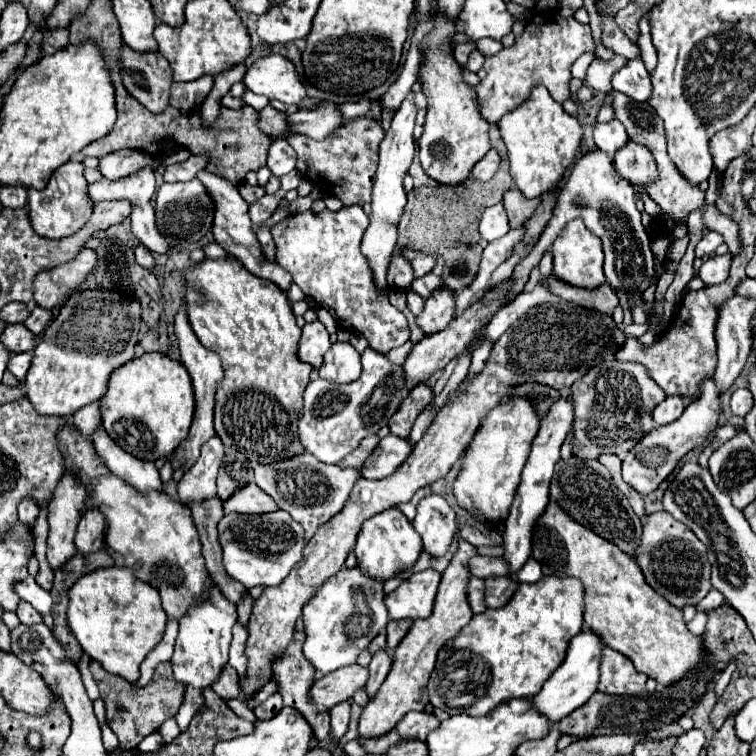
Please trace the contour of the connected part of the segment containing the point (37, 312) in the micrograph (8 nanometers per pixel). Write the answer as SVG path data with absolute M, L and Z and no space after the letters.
M37 306L37 308L31 312L31 316L25 320L25 328L27 328L29 332L33 332L35 336L41 336L49 320L51 320L51 312Z

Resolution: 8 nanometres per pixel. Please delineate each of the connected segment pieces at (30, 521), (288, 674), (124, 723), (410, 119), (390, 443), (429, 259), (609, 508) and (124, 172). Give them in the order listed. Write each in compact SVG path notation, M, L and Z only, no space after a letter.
M23 498L23 500L21 500L21 506L19 506L19 518L21 518L29 528L33 528L37 514L39 514L37 502L33 502L31 498Z
M295 632L291 638L291 648L273 664L273 680L279 682L279 694L283 696L283 704L299 710L305 720L313 726L315 734L319 740L325 740L329 736L329 712L317 712L315 706L309 702L309 688L315 678L315 670L311 662L303 654L303 642L305 642L305 632Z
M91 662L89 670L101 690L101 698L105 702L105 710L107 710L107 724L109 728L115 732L115 736L121 742L121 748L125 750L133 750L137 748L137 744L159 730L159 726L177 714L181 702L183 702L183 694L185 694L185 686L181 686L181 682L173 682L173 670L169 662L161 662L155 672L151 682L145 688L137 688L129 682L125 682L123 678L117 678L113 674L107 674L99 662Z
M413 92L403 100L403 104L399 106L391 128L387 130L381 148L379 148L379 168L373 180L373 198L371 198L371 218L369 218L369 226L363 234L363 242L361 242L361 252L365 252L365 258L369 258L369 266L373 268L373 280L377 282L377 290L385 290L387 288L387 268L389 262L393 258L393 250L397 246L397 224L399 218L403 214L407 196L403 190L403 178L409 170L409 166L413 164L413 156L415 156L415 140L413 140L413 126L415 126L415 116L417 116L417 108L413 104Z
M389 434L383 440L379 440L377 450L373 450L373 454L365 460L365 466L359 468L361 476L367 480L379 480L389 476L409 456L409 452L411 444L407 442L407 438L397 438Z
M405 250L403 254L405 254L405 258L409 258L409 262L411 262L411 266L413 266L415 278L425 276L427 272L431 272L431 268L435 266L435 260L437 260L437 258L431 256L431 254L421 254L421 252L413 252L413 250Z
M575 456L561 458L555 466L555 474L551 480L551 500L565 508L579 524L613 542L629 556L635 556L643 532L641 520L635 516L627 498L613 484L609 470L599 460L581 460Z
M121 150L117 154L107 154L99 160L99 172L107 180L119 180L125 178L149 164L157 162L149 154L141 154L139 150Z

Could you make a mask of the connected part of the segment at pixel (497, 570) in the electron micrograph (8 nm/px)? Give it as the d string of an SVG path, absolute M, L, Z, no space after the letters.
M477 556L473 562L469 562L469 572L477 578L489 578L489 576L505 576L509 574L507 562L503 558L489 558L489 556Z

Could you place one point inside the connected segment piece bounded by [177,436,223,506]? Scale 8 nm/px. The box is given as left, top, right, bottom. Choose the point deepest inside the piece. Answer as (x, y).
(199, 483)

